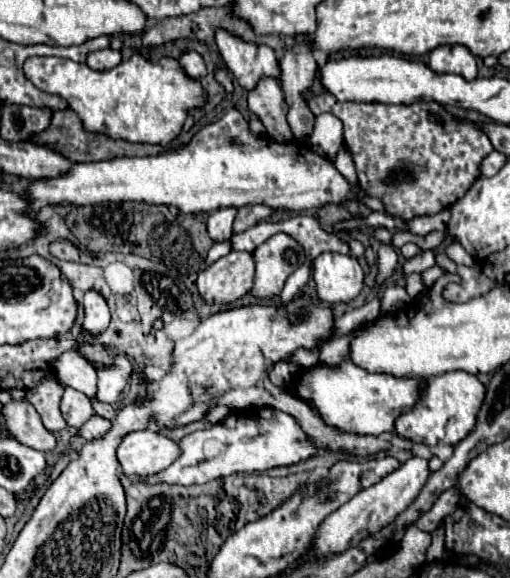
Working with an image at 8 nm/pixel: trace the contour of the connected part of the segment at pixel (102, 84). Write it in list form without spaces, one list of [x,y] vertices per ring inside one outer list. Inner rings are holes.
[[[132,55],[110,71],[94,71],[72,59],[30,57],[24,73],[38,89],[64,97],[82,119],[84,129],[130,143],[172,143],[182,133],[188,113],[202,109],[208,101],[204,85],[184,73],[174,57],[152,63],[142,55]]]

